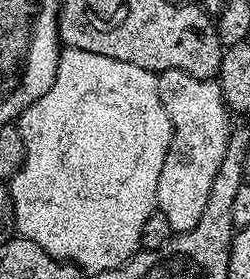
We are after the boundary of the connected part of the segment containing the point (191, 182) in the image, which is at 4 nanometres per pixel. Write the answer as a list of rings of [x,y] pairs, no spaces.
[[[164,71],[158,75],[158,92],[172,121],[174,136],[156,185],[157,210],[168,221],[171,232],[193,231],[208,205],[216,169],[220,169],[220,161],[226,156],[231,116],[222,96],[222,86],[214,79],[197,79],[183,71]]]

